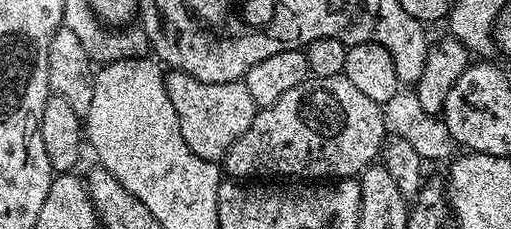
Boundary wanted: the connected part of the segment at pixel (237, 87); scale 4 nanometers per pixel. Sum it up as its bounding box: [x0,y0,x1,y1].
[165,71,257,162]

